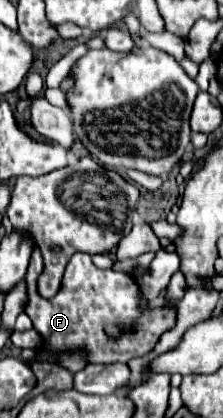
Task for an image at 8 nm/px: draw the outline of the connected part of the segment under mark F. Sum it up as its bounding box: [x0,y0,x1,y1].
[26,246,176,363]

